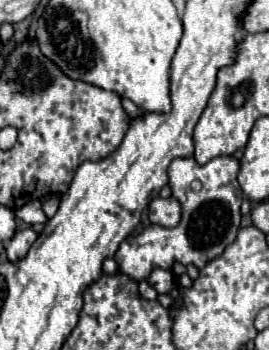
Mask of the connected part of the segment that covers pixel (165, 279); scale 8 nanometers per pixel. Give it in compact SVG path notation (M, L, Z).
M156 268L156 272L150 274L148 282L156 288L158 294L170 294L178 286L174 274L170 270L162 270L162 268Z

